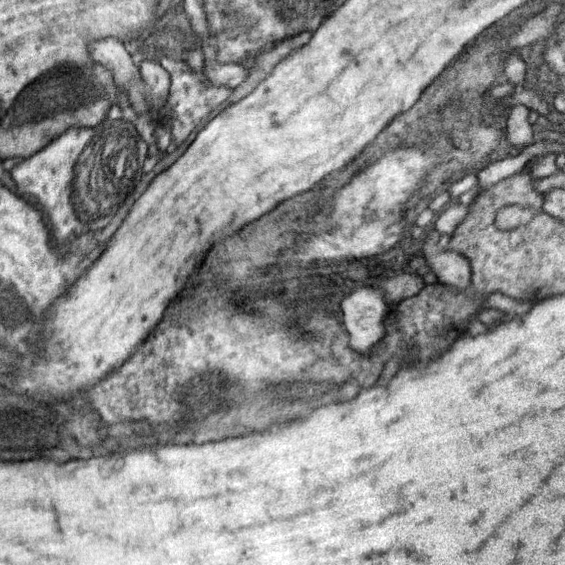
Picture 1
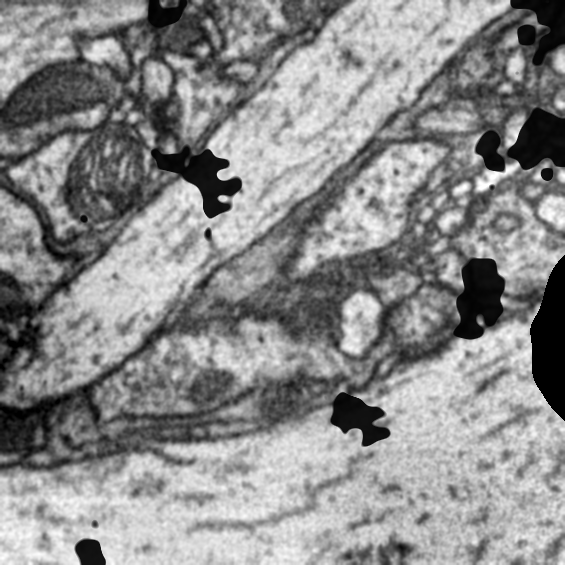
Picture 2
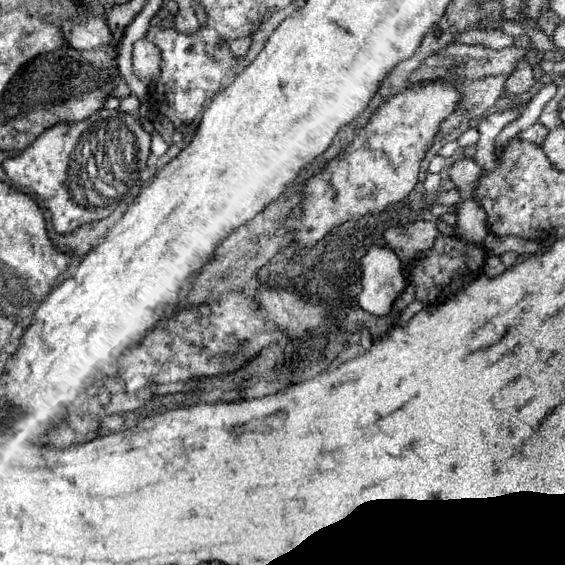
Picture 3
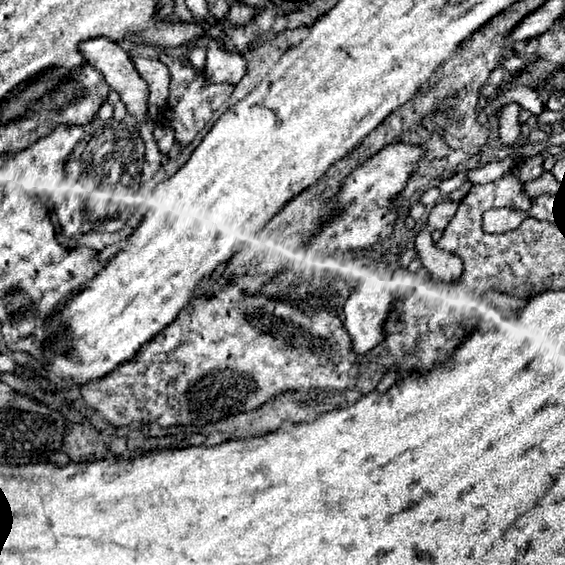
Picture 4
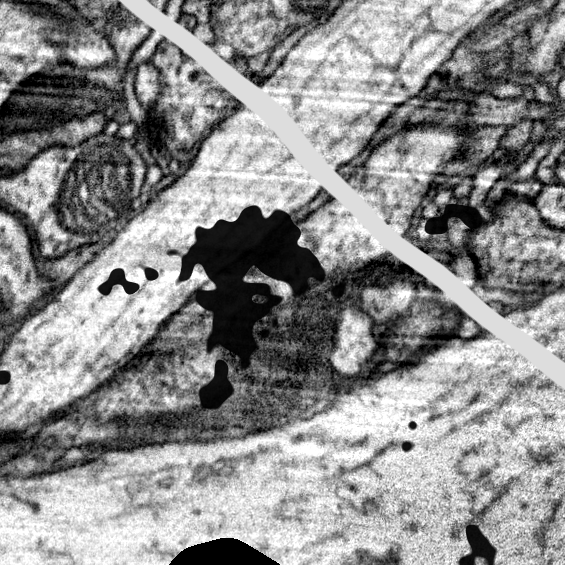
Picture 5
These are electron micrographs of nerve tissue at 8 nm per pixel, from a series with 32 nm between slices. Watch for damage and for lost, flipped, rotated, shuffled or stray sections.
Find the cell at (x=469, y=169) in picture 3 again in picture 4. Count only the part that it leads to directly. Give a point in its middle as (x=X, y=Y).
(x=440, y=219)

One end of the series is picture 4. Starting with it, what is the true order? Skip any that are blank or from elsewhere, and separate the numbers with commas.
4, 1, 2, 3, 5

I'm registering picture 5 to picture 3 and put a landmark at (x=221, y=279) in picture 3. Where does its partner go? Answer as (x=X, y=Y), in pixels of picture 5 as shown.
(x=197, y=321)

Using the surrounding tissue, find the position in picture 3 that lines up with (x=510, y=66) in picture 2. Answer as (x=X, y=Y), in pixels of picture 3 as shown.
(x=509, y=9)

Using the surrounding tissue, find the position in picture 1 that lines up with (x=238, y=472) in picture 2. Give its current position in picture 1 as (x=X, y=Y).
(x=222, y=476)

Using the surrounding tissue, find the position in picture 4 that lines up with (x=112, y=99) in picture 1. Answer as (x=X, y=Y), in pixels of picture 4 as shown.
(x=104, y=99)

